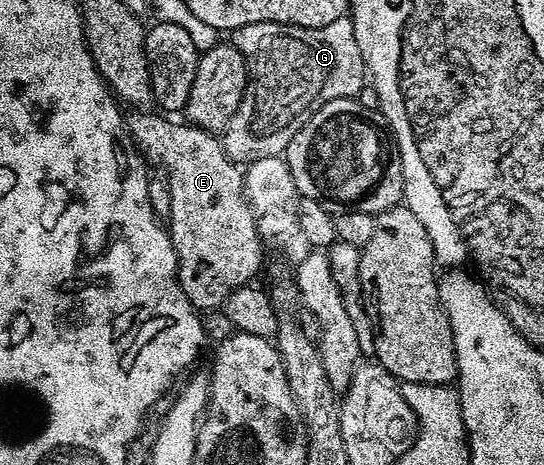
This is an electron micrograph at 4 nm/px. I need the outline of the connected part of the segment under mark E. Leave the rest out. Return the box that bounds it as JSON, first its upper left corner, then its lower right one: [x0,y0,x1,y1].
[127,112,263,312]

